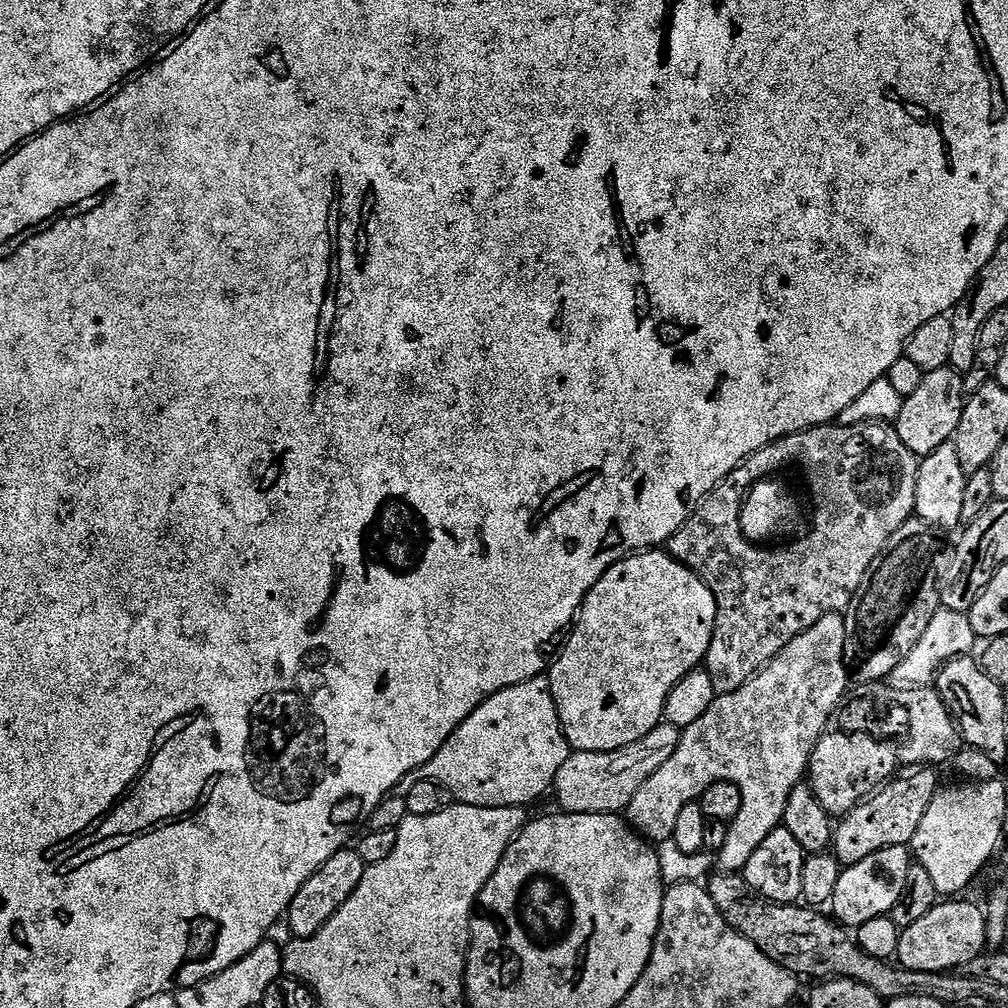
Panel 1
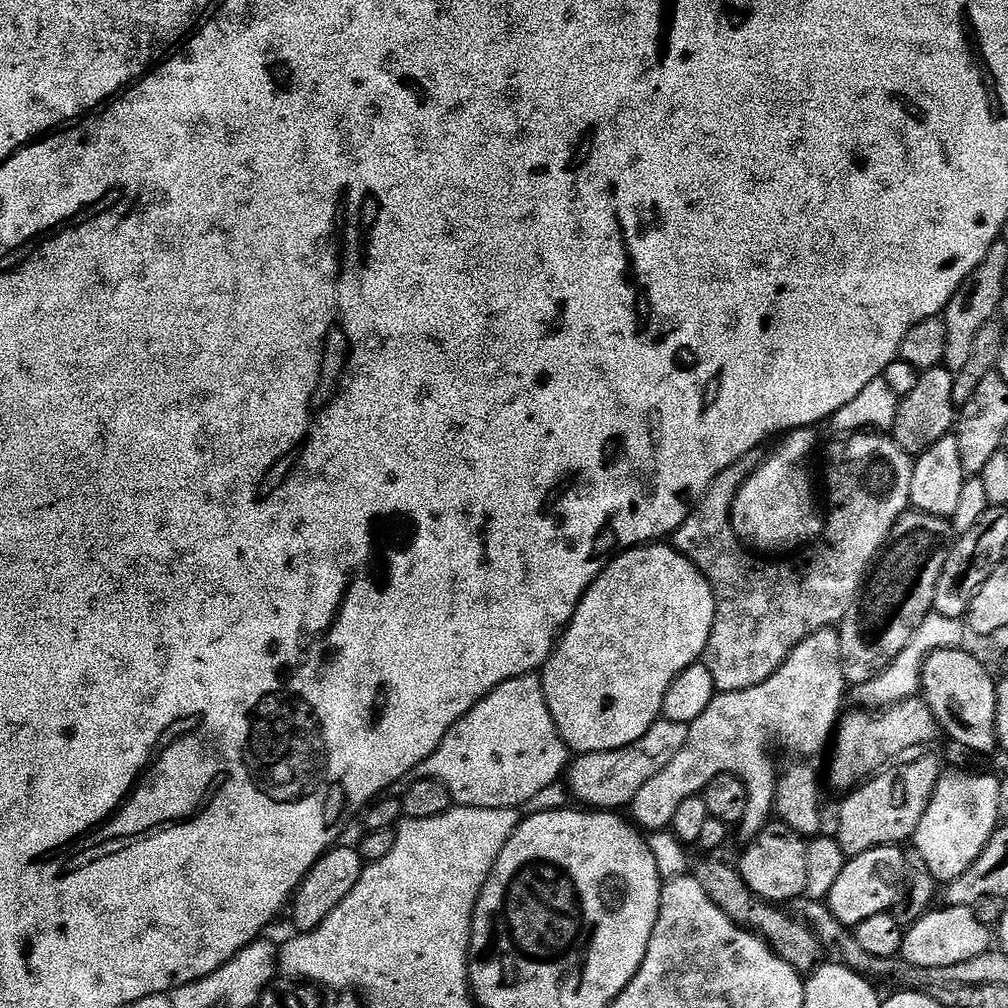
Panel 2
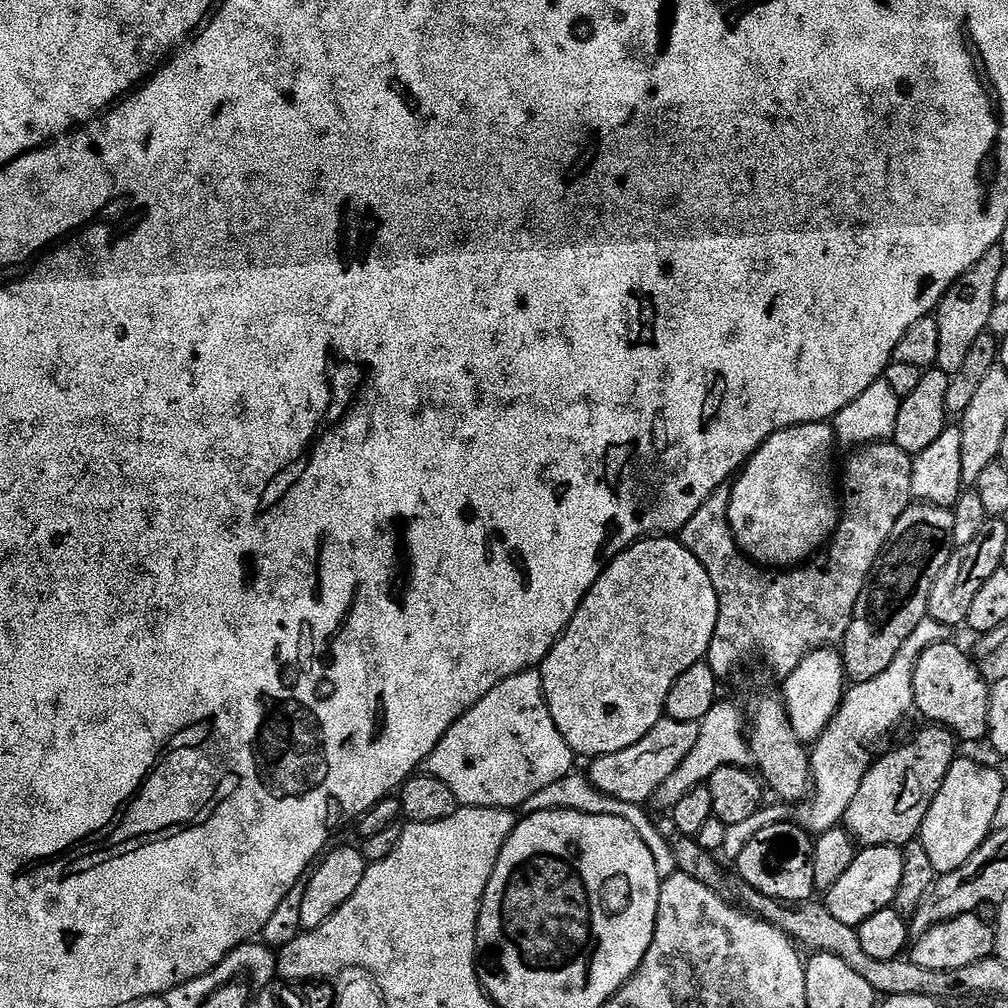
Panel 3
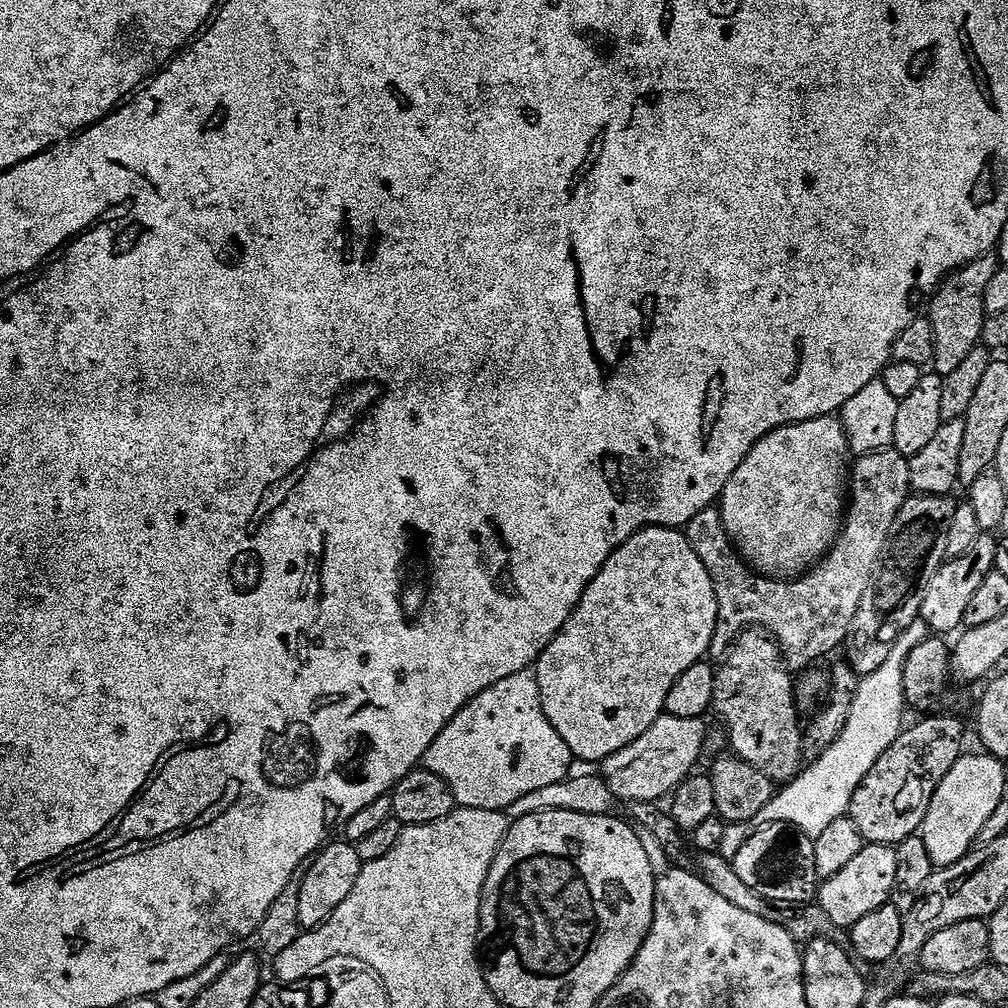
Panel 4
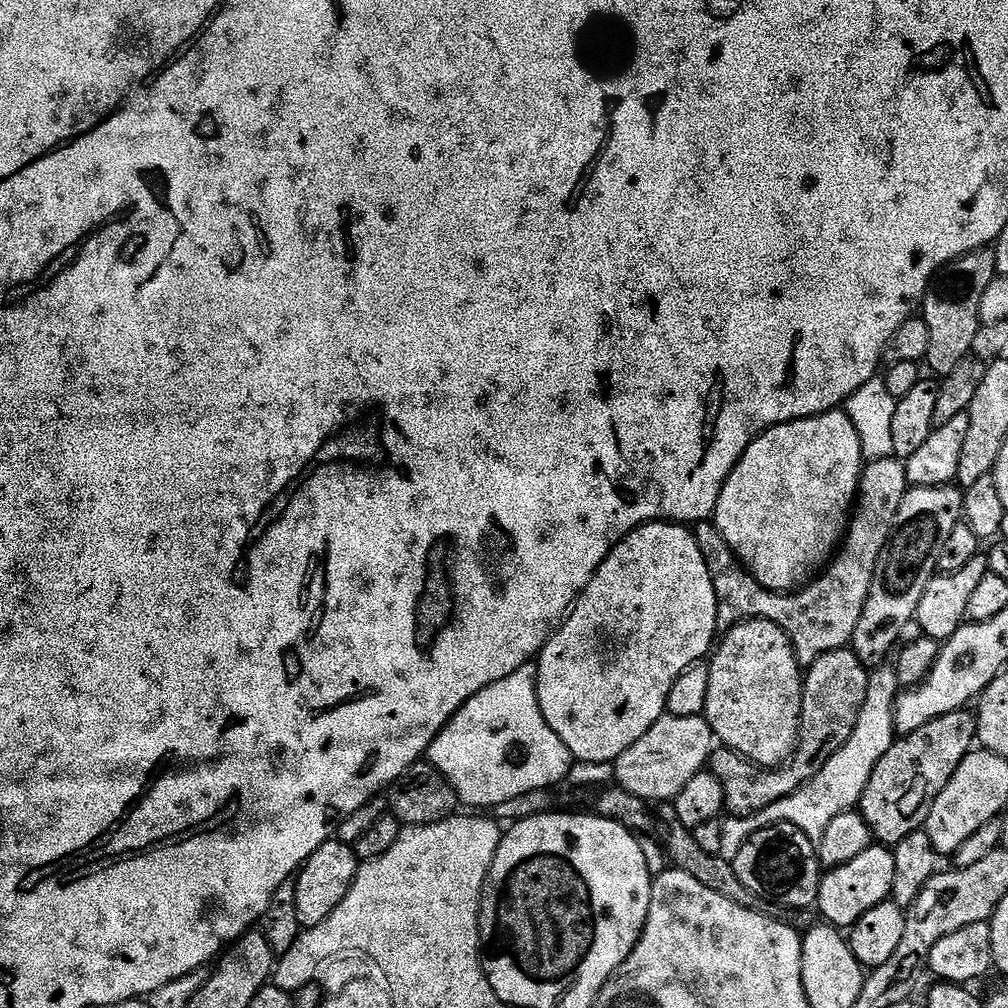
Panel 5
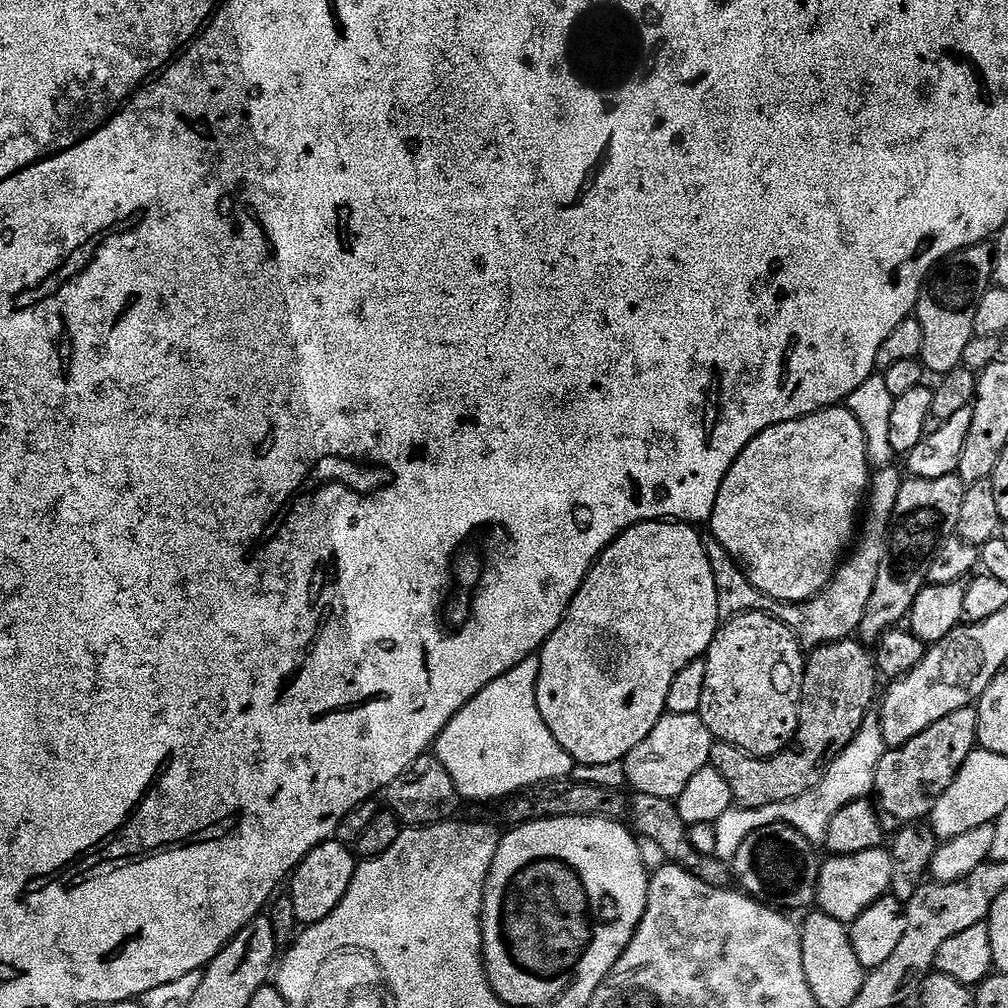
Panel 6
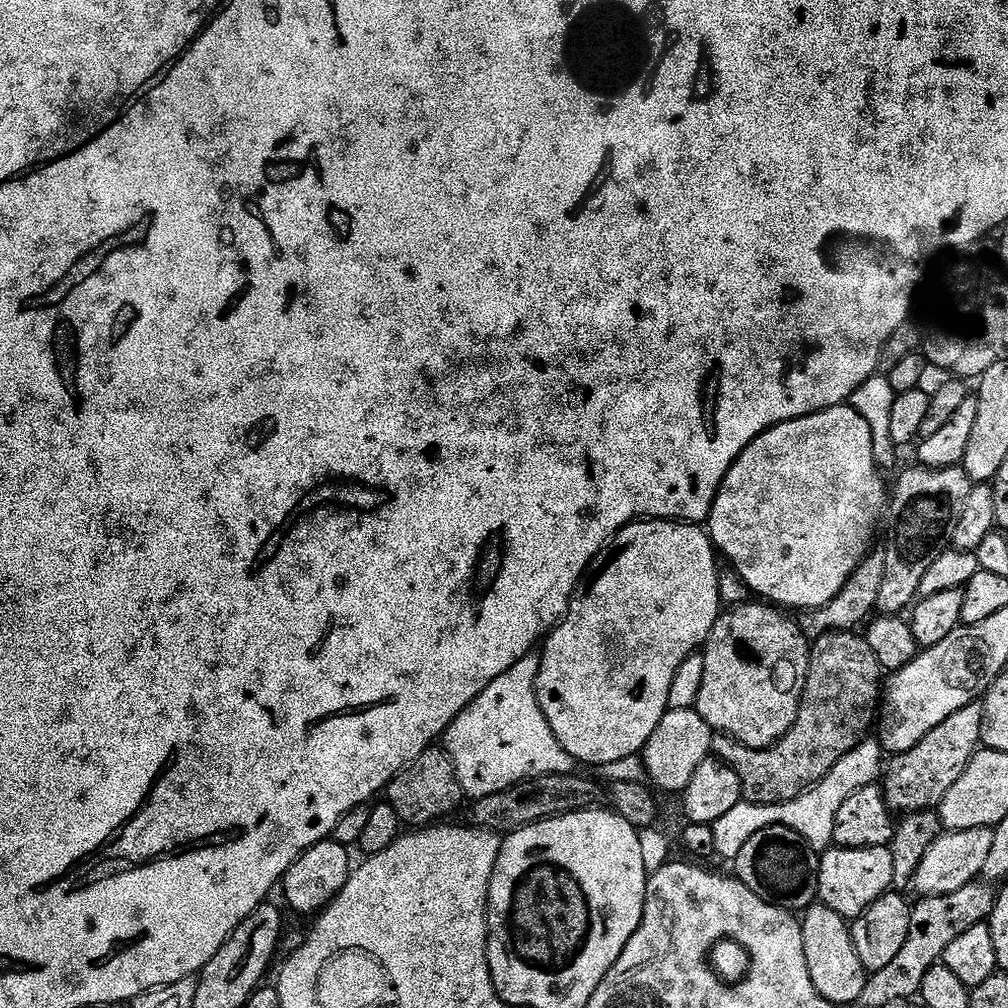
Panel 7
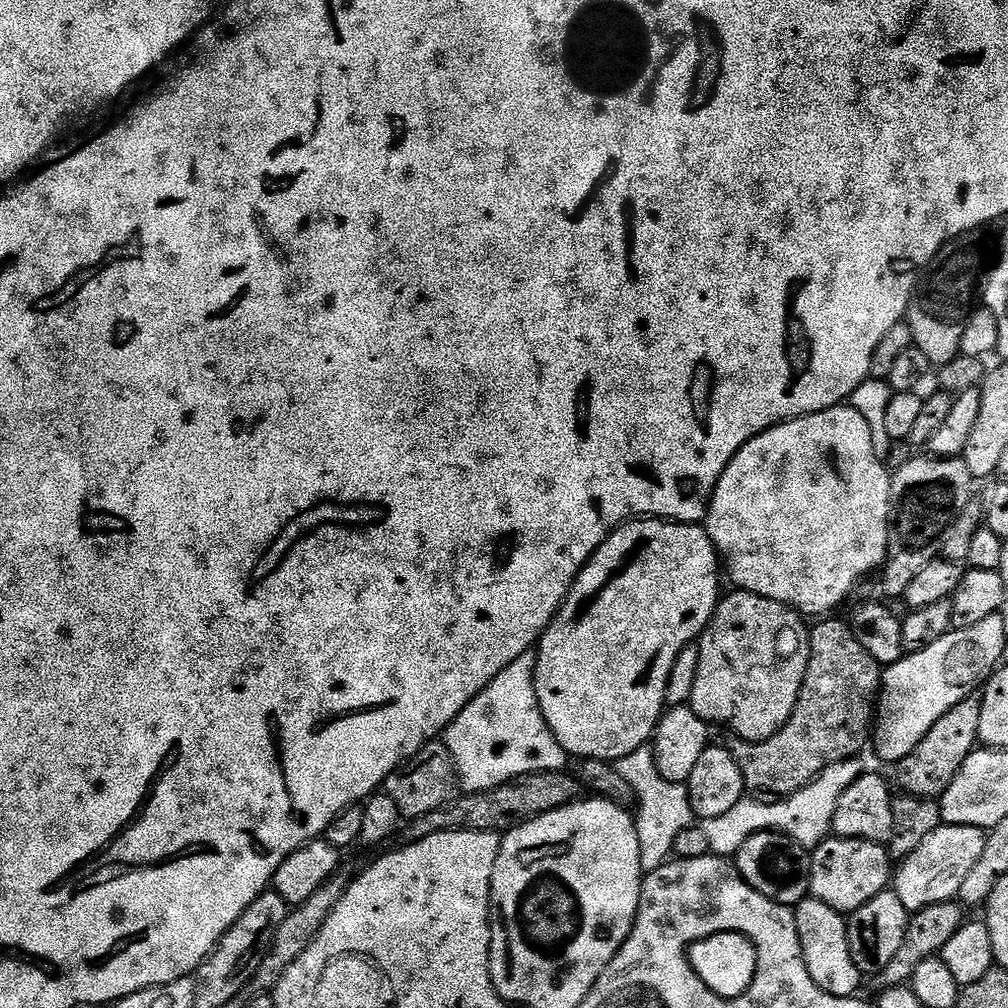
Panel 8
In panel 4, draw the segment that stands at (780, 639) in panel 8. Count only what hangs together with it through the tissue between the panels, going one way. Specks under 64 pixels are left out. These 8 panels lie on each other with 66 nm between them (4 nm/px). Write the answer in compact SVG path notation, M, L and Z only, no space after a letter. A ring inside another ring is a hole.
M745 630L721 664L724 665L719 665L716 674L712 708L728 731L731 751L766 774L773 785L783 786L795 780L805 763L804 733L796 713L794 676L785 665L780 645L763 630Z

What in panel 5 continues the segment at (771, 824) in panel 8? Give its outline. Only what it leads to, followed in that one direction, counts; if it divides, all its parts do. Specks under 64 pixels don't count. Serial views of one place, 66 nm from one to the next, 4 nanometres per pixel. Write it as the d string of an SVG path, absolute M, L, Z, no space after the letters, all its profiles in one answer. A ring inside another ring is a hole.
M880 666L869 675L866 686L866 702L862 702L862 714L858 714L858 726L854 726L854 734L820 773L808 784L792 796L774 802L762 813L764 824L793 824L798 826L813 842L818 842L822 834L826 834L826 826L838 814L853 811L859 805L862 794L866 790L866 782L870 782L870 774L874 774L874 766L882 762L882 754L890 750L892 741L897 739L894 710L896 697L900 695L902 685L896 677L895 667Z

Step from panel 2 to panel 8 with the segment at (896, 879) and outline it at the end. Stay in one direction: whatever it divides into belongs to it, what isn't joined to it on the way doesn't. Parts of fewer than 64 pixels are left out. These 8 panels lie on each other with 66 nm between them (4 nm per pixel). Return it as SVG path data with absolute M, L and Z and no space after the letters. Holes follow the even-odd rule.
M829 838L811 849L811 899L826 902L834 910L851 914L866 906L870 898L885 891L894 876L894 861L885 845L869 840Z

